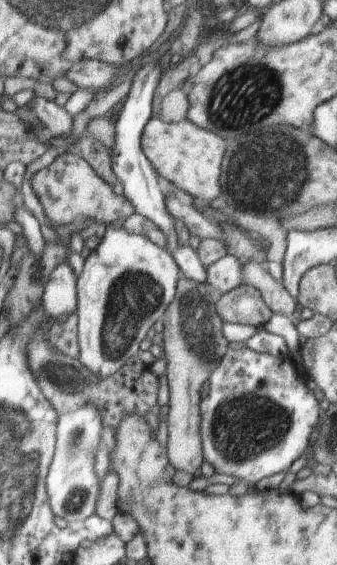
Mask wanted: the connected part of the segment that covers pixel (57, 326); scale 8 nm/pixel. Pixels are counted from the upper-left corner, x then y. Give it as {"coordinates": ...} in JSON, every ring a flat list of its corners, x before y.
{"coordinates":[[77,311,63,320,54,321,48,325,48,339,55,348,64,355,77,359,81,354,78,344,78,316]]}

